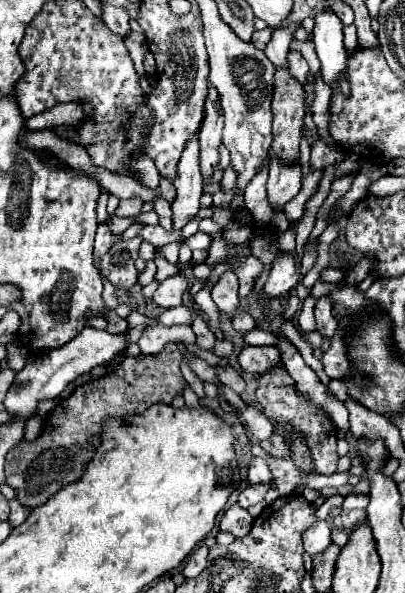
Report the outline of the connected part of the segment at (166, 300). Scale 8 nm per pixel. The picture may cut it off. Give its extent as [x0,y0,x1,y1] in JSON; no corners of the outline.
[152,273,188,309]

